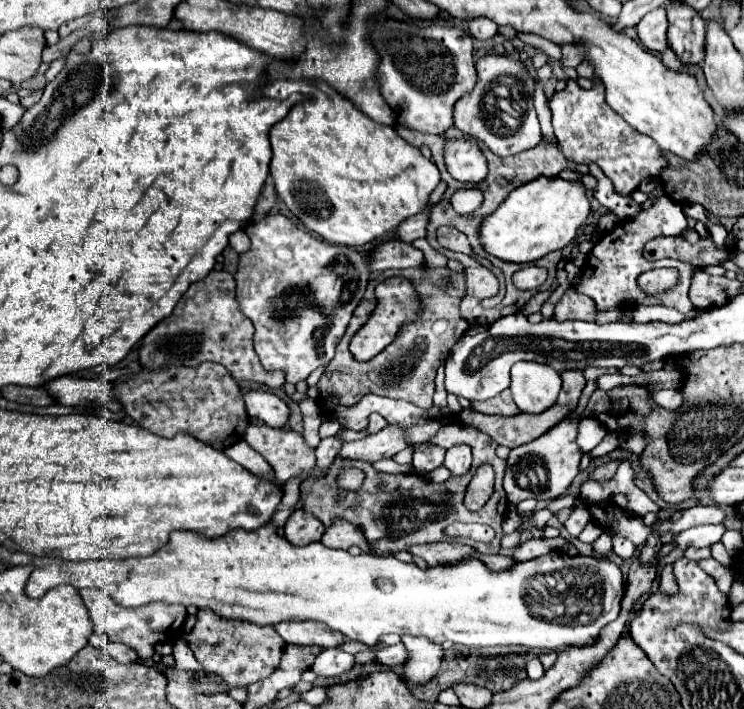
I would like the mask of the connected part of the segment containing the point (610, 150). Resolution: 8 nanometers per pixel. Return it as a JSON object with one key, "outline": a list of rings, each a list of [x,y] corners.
{"outline":[[[568,81],[568,87],[564,91],[556,91],[550,99],[550,109],[554,135],[564,155],[578,165],[596,163],[620,195],[628,195],[638,189],[640,181],[646,177],[660,177],[662,169],[668,165],[654,139],[640,135],[606,105],[602,83],[582,89],[576,81]]]}

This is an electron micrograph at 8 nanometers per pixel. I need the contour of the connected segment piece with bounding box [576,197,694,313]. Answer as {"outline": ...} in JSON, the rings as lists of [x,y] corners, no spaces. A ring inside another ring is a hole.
{"outline":[[[662,197],[650,209],[642,211],[638,217],[634,217],[630,221],[622,221],[622,223],[618,223],[616,229],[606,231],[604,237],[598,241],[598,245],[594,245],[588,261],[584,263],[582,283],[576,287],[576,291],[592,297],[594,303],[602,311],[606,311],[608,307],[614,307],[614,305],[668,305],[668,307],[678,309],[680,313],[688,313],[694,307],[694,305],[690,305],[690,299],[688,299],[688,289],[690,289],[694,267],[688,263],[680,263],[680,261],[646,261],[642,255],[642,247],[646,245],[648,239],[658,237],[658,235],[680,235],[688,227],[682,207],[678,207],[668,197]],[[656,267],[678,269],[678,273],[680,273],[678,283],[676,283],[676,287],[666,289],[666,293],[648,295],[638,287],[638,277],[644,271],[650,271]]]}

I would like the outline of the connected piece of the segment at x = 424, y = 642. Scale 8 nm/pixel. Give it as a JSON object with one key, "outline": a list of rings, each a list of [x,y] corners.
{"outline":[[[402,635],[402,643],[408,651],[404,663],[404,683],[412,691],[412,687],[422,687],[434,679],[444,657],[444,649],[434,645],[428,637]]]}

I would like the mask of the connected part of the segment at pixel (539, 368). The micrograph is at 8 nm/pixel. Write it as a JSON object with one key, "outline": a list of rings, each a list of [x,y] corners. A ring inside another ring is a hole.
{"outline":[[[520,361],[512,365],[510,391],[522,413],[542,413],[552,407],[560,387],[560,373],[550,369],[550,365],[538,365],[536,361]]]}

